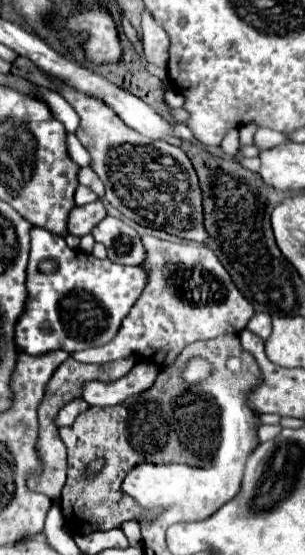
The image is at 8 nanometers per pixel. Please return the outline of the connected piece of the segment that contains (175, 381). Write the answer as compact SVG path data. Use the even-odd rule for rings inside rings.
M222 335L210 341L196 341L188 345L170 367L164 367L158 373L154 385L146 389L144 393L132 395L124 403L114 405L114 407L90 407L84 413L80 413L70 427L62 427L58 431L60 439L64 441L68 449L68 477L62 489L62 497L60 497L66 527L74 535L82 535L88 531L114 529L114 527L120 527L128 519L136 519L144 515L144 511L140 511L140 507L136 507L136 503L132 503L132 499L128 499L128 495L122 495L120 491L122 479L138 463L144 463L144 461L146 463L188 463L192 467L234 465L240 461L246 463L250 451L256 449L256 445L260 443L256 435L256 427L260 425L260 419L256 413L252 413L246 407L245 402L248 389L254 387L258 381L260 381L260 371L254 359L242 349L238 335ZM192 355L204 355L220 371L212 375L210 379L206 379L204 383L186 385L178 373L180 373L180 365L184 365ZM94 457L106 457L106 467L94 477L94 481L90 481L84 477L84 471L86 471L88 461L92 461Z

